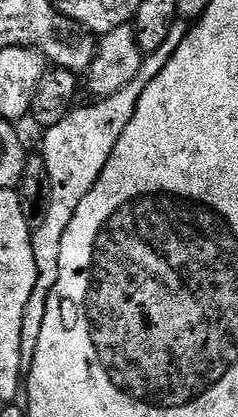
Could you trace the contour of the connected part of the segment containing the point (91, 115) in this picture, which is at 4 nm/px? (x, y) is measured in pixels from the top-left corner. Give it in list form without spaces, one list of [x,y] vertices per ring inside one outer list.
[[[177,20],[169,32],[169,40],[165,40],[165,44],[161,44],[161,48],[157,48],[157,52],[144,57],[143,66],[137,72],[137,76],[133,76],[133,80],[129,84],[125,84],[125,88],[121,88],[121,92],[117,92],[108,98],[92,101],[90,103],[92,106],[80,105],[72,110],[70,114],[67,114],[65,120],[61,120],[61,124],[46,127],[44,134],[47,135],[43,138],[41,155],[44,164],[47,165],[47,180],[50,186],[50,194],[47,198],[44,224],[35,228],[31,236],[33,256],[37,260],[37,284],[33,288],[33,296],[29,296],[29,304],[25,304],[25,320],[21,324],[21,352],[24,359],[30,360],[34,356],[37,340],[41,336],[41,324],[45,324],[47,301],[51,295],[53,284],[57,284],[57,272],[59,271],[59,261],[61,260],[61,236],[65,236],[65,228],[69,228],[69,220],[73,220],[81,200],[85,200],[85,196],[89,196],[93,184],[97,184],[97,180],[101,176],[101,172],[105,168],[113,148],[117,148],[117,140],[121,140],[121,132],[125,132],[129,120],[133,120],[133,112],[137,108],[145,88],[149,88],[149,84],[153,84],[153,80],[157,80],[157,76],[161,76],[161,72],[165,68],[165,64],[169,64],[173,52],[177,52],[177,48],[181,48],[188,29],[189,26],[186,21]]]

